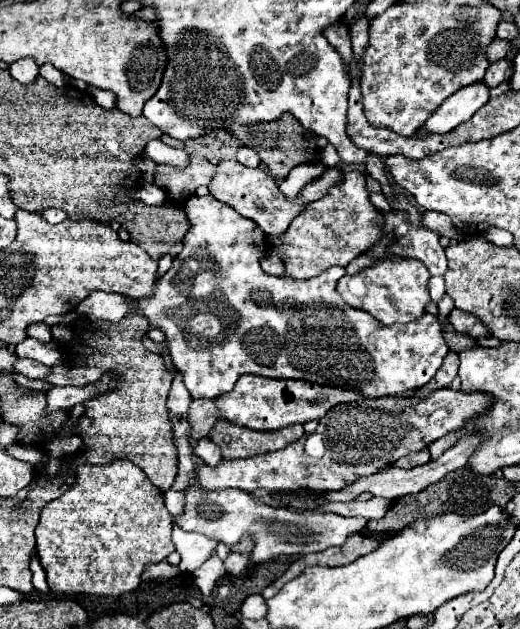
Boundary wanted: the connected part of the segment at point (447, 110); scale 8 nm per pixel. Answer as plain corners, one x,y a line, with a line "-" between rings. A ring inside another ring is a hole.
479,83
479,85
467,85
465,89
459,89
451,97
447,97
433,113
431,117
423,123
423,127
417,129
417,137
425,137
431,133
449,133
457,125
465,123
467,119
473,117
477,109
481,109
489,101
489,89

